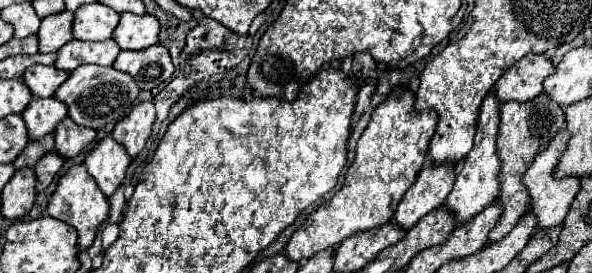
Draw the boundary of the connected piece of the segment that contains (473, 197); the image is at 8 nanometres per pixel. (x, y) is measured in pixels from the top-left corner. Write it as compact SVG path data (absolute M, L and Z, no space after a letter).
M488 94L482 102L482 108L480 108L476 136L474 136L474 148L462 160L462 164L460 164L462 168L456 174L454 188L446 198L446 208L454 214L458 226L466 224L468 218L476 216L480 210L484 210L488 204L492 204L498 196L498 172L500 172L500 160L496 156L498 122L500 122L500 102L496 102L496 96Z

